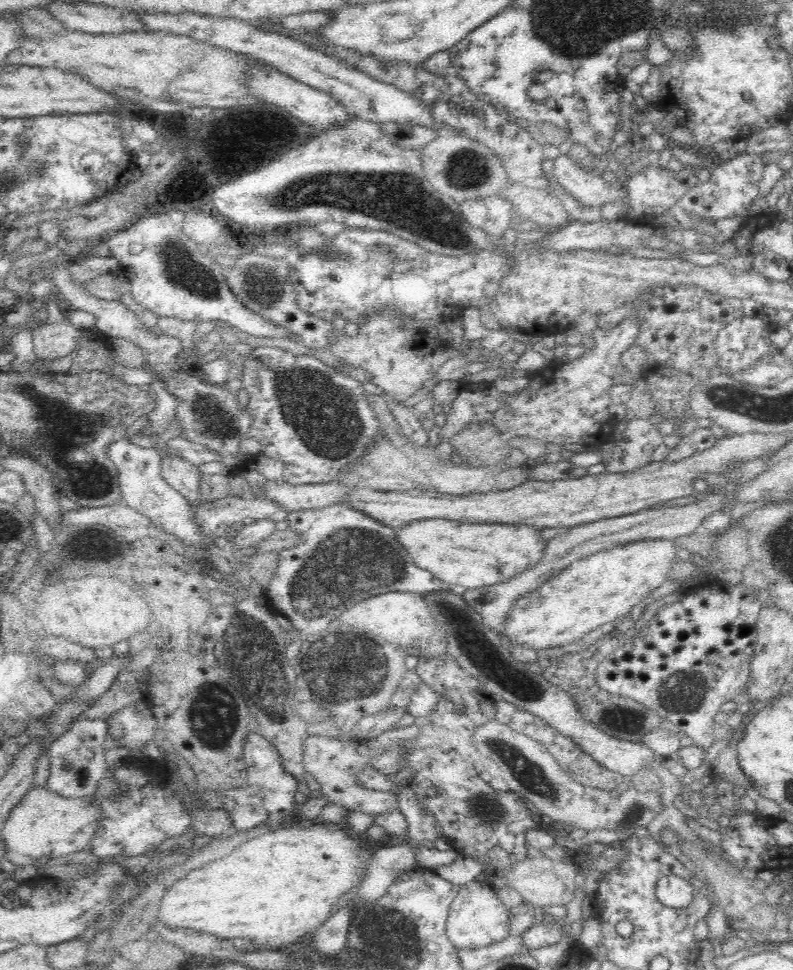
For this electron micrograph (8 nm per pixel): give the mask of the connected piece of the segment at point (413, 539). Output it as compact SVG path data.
M420 520L398 530L398 538L414 564L448 584L460 584L459 590L498 584L534 566L544 557L549 534L524 523L460 524L450 520Z

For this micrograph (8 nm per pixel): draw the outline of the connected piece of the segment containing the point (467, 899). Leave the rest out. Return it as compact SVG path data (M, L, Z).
M484 877L461 886L456 900L450 908L446 924L446 934L457 949L478 949L505 940L510 935L512 910L506 907L497 896L490 878Z

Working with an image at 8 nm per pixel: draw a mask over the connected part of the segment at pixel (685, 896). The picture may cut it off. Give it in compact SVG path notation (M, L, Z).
M668 874L657 881L655 894L664 907L682 909L692 904L695 891L681 877Z

